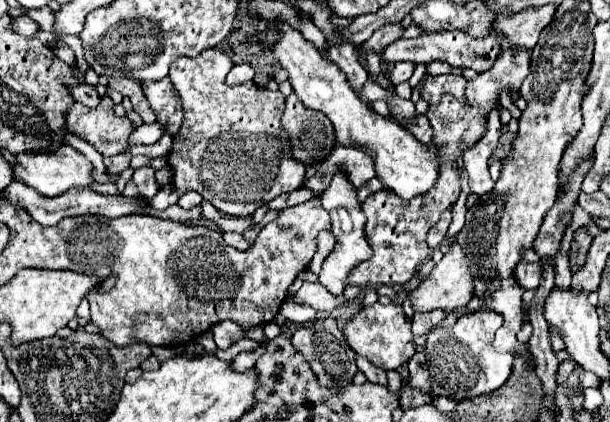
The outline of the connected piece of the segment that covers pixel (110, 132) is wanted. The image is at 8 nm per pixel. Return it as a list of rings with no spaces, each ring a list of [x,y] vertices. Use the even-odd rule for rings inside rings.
[[[106,96],[94,110],[76,102],[66,112],[66,130],[92,144],[102,156],[114,156],[128,148],[132,124],[126,116],[116,116]]]

